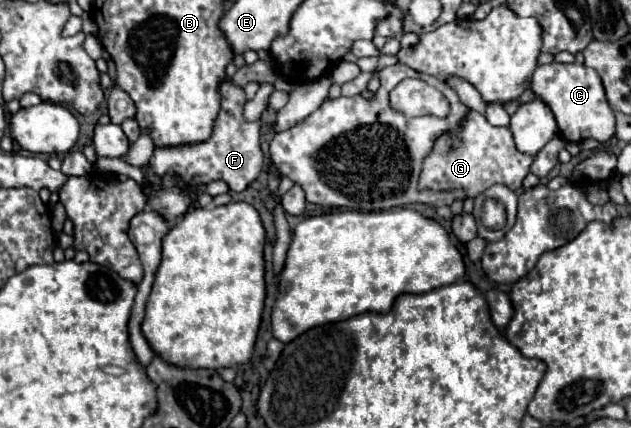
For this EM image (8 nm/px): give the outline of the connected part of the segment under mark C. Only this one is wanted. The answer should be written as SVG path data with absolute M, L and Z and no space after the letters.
M550 63L538 65L530 79L532 93L544 101L558 123L558 129L566 141L580 143L584 139L596 139L600 143L614 137L614 113L606 101L602 81L596 71L578 63Z

